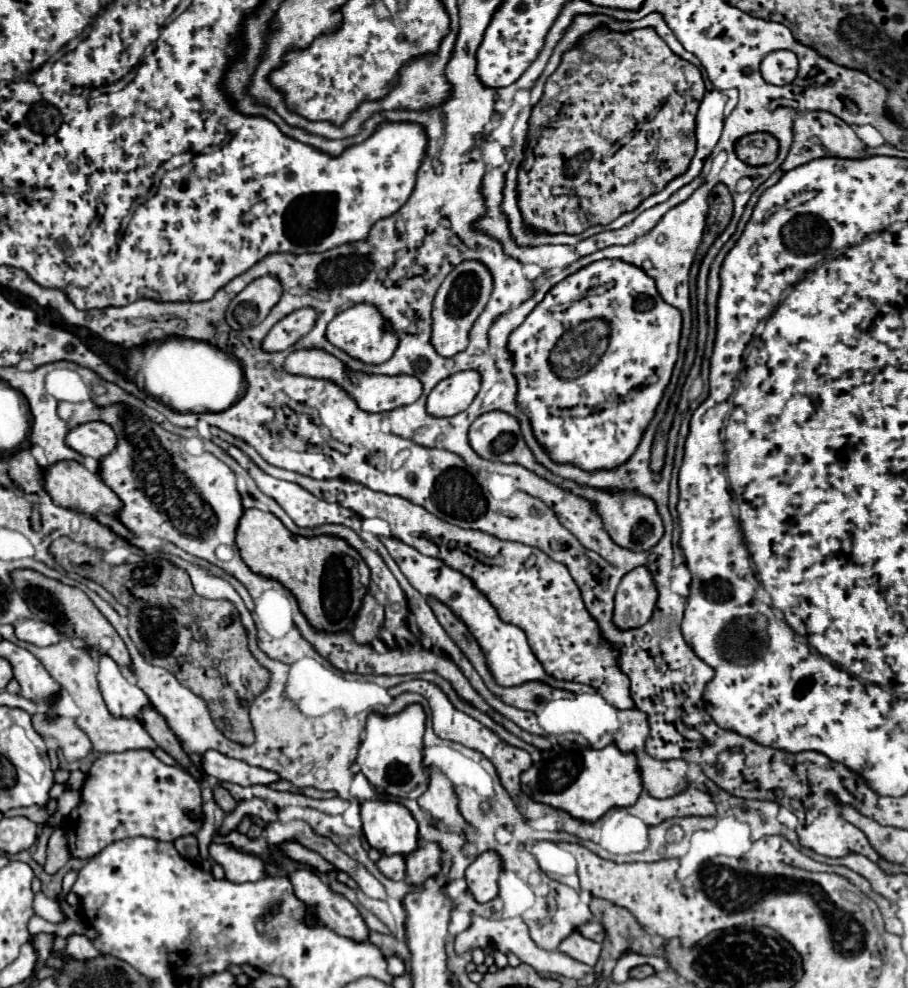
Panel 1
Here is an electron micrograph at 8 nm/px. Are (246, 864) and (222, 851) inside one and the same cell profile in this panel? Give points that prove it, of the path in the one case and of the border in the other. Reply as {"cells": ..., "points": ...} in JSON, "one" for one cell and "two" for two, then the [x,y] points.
{"cells":"one","points":[[232,857]]}

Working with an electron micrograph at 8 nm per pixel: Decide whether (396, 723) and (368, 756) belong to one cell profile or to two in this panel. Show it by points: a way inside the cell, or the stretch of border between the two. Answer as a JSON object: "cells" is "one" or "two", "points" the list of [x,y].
{"cells":"one","points":[[391,745]]}

